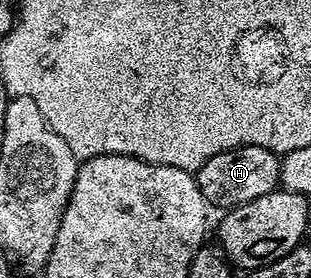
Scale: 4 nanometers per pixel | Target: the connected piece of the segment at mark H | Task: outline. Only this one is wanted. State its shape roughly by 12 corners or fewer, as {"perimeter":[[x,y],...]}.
{"perimeter":[[244,145],[194,176],[209,206],[250,203],[280,185],[280,157]]}

